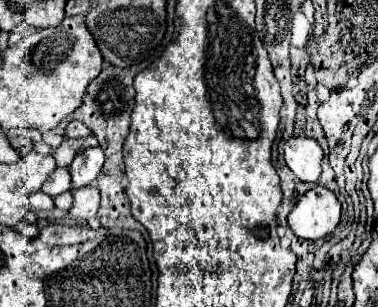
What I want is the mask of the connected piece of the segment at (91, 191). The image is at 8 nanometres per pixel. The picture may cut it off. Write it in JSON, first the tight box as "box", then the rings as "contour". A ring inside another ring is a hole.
{"box":[67,186,99,220],"contour":[[[85,186],[85,188],[75,190],[73,206],[69,208],[67,214],[71,218],[87,220],[87,218],[93,218],[97,214],[97,208],[99,208],[99,190],[97,190],[97,186]]]}

